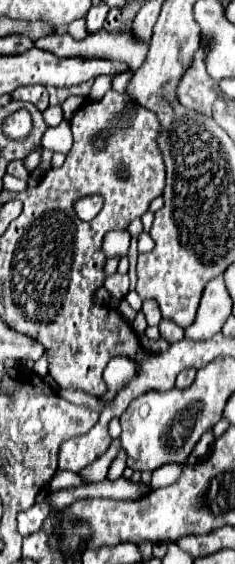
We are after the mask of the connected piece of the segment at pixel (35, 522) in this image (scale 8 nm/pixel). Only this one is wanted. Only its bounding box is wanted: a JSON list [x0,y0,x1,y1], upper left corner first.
[18,499,50,535]

